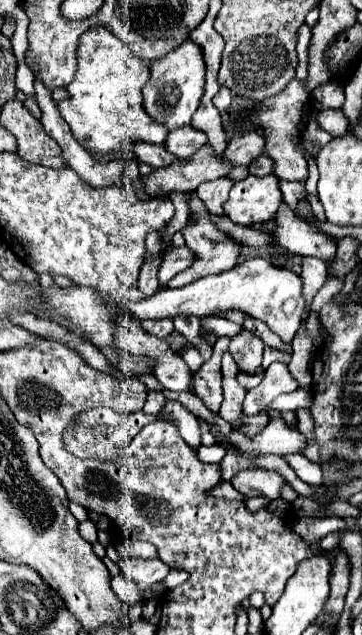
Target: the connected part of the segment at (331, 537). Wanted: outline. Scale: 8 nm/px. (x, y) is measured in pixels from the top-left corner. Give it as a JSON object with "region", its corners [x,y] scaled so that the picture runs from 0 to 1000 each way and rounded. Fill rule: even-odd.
{"region":[[[920,836],[895,844],[890,850],[884,850],[884,857],[878,857],[878,866],[923,866],[928,860],[934,860],[939,852],[939,838]]]}

